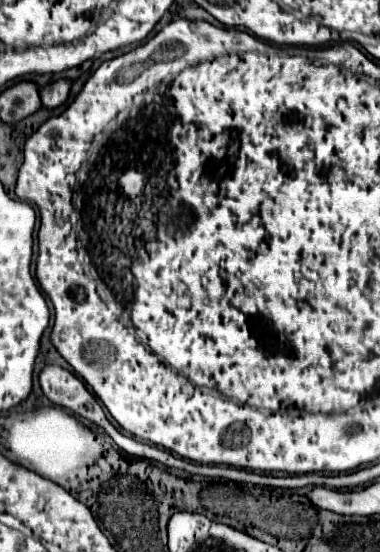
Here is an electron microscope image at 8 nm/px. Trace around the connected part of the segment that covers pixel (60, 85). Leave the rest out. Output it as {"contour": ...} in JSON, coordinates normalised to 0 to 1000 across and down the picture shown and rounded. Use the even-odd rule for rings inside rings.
{"contour":[[[147,145],[147,149],[126,152],[121,159],[105,163],[105,185],[111,185],[111,196],[121,196],[121,199],[153,196],[158,188],[174,185],[179,167],[184,167],[184,149],[179,149],[179,145]]]}

